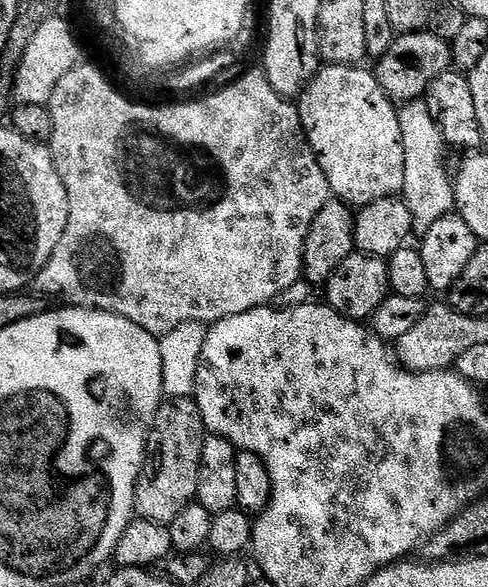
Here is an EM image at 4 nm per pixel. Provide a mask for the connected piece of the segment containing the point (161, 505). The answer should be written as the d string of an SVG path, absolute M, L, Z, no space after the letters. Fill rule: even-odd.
M193 398L167 399L158 407L158 413L154 415L154 422L150 425L150 436L146 439L146 461L142 463L142 473L138 475L138 484L134 487L134 511L137 519L169 525L189 504L195 503L207 435L200 406Z

